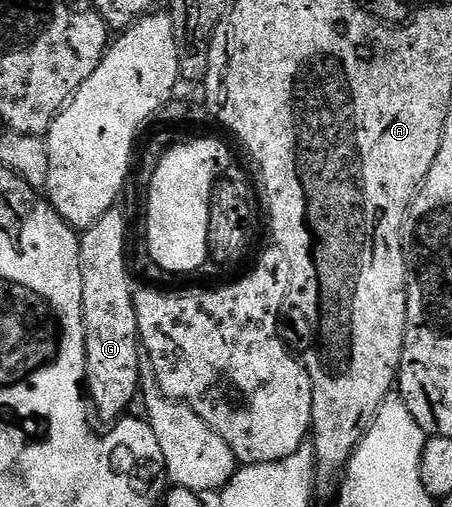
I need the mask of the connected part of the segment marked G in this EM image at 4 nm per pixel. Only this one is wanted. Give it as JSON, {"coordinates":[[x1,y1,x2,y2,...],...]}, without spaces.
{"coordinates":[[114,207,107,215,103,215,103,219,99,219,95,227,84,230,79,240,83,275,87,397,96,416,98,413,103,420,113,423,128,410,125,408,136,397,138,400,139,390,142,388,143,350,141,337,137,334,137,316,133,302,135,285,129,282,129,265,125,262,129,225,120,213,120,208]]}

